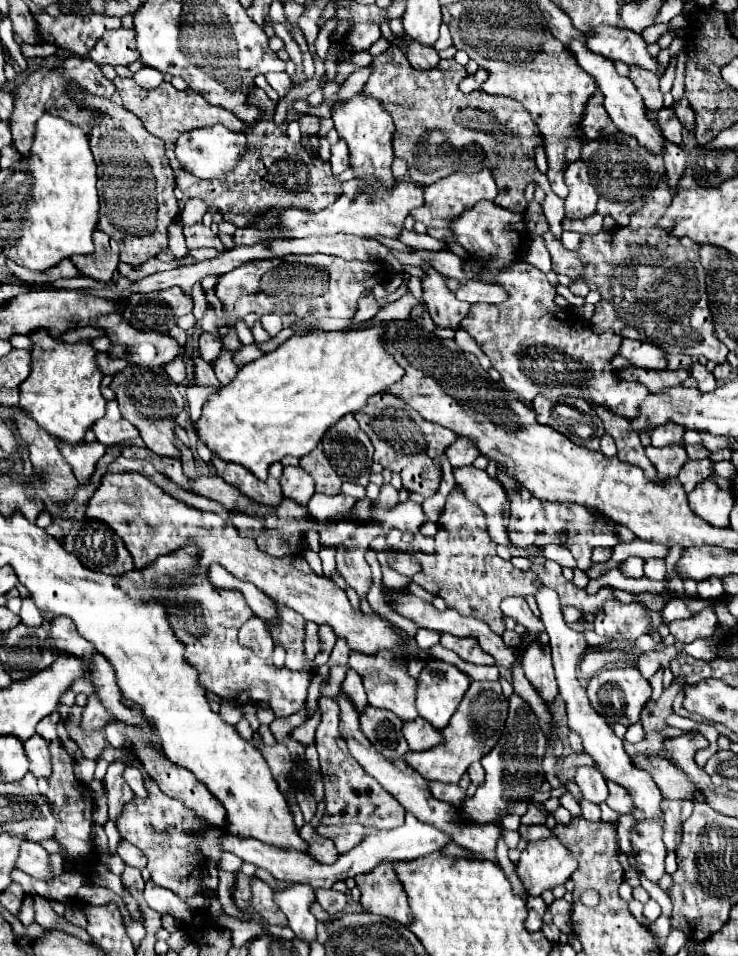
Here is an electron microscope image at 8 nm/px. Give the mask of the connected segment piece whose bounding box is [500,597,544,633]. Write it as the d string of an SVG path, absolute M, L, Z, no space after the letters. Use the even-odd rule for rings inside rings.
M508 597L502 601L502 613L512 617L516 623L524 625L530 633L542 633L544 625L542 621L530 611L528 603L524 601L524 597Z

